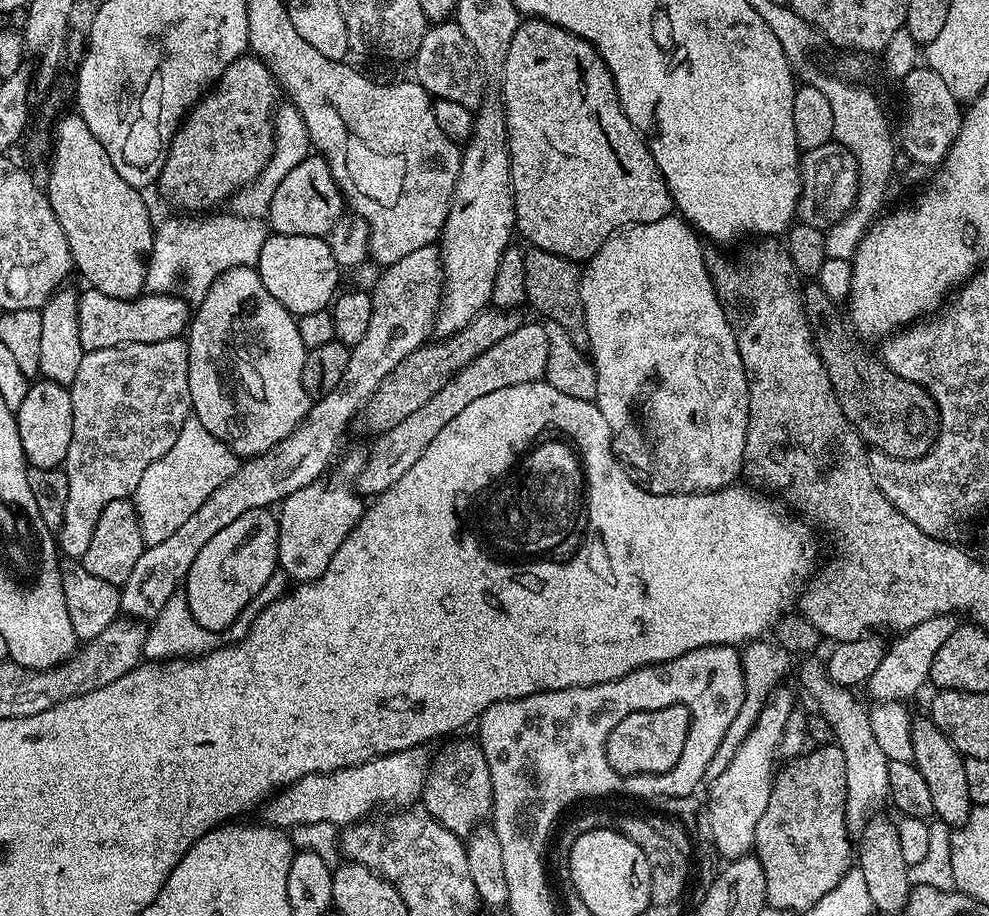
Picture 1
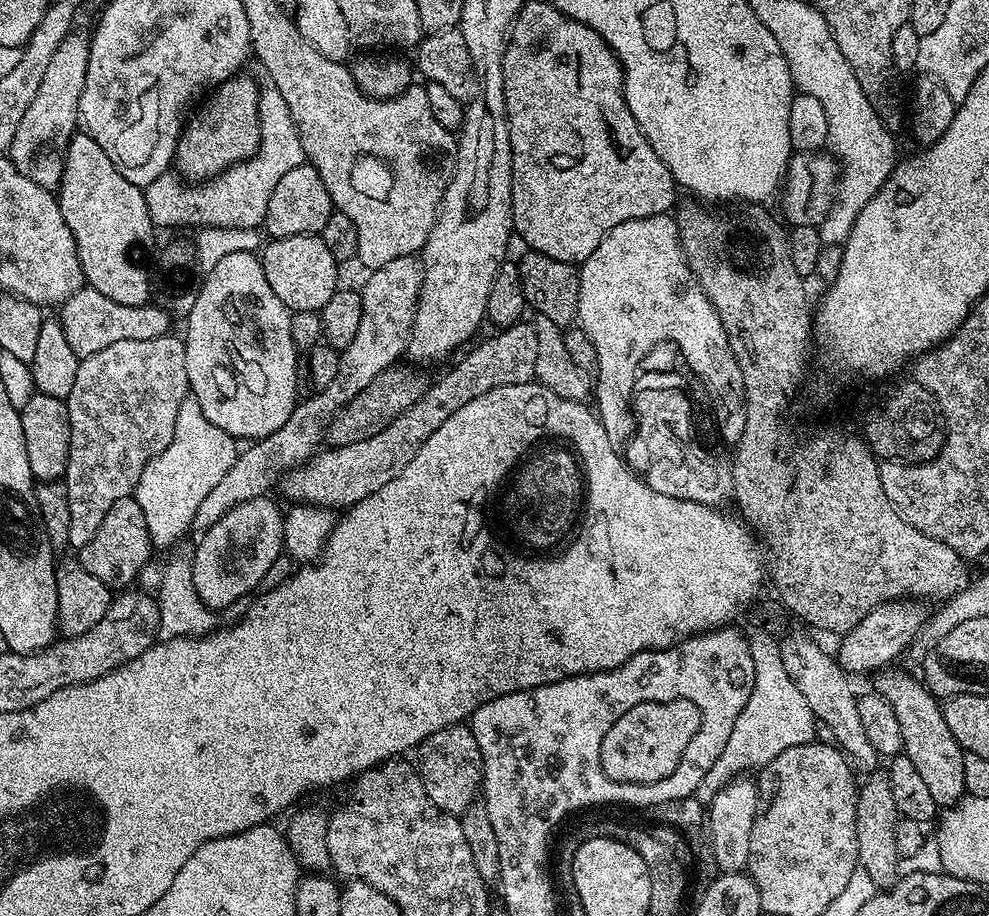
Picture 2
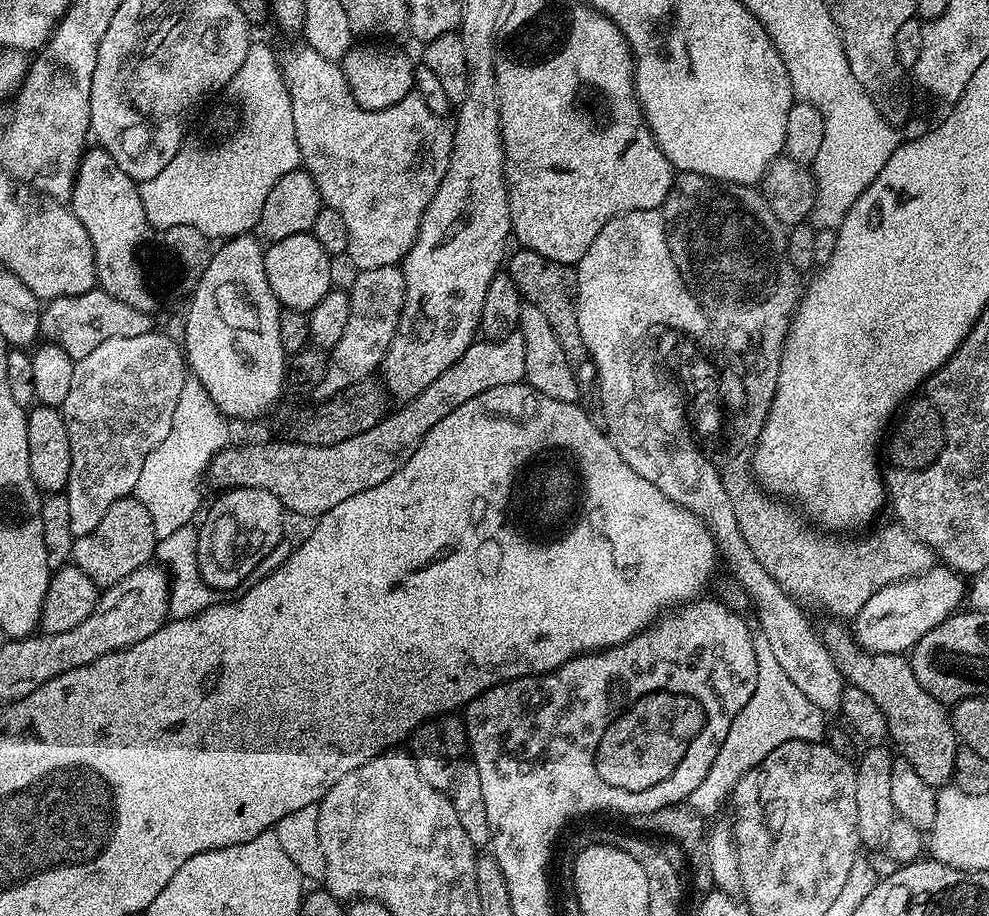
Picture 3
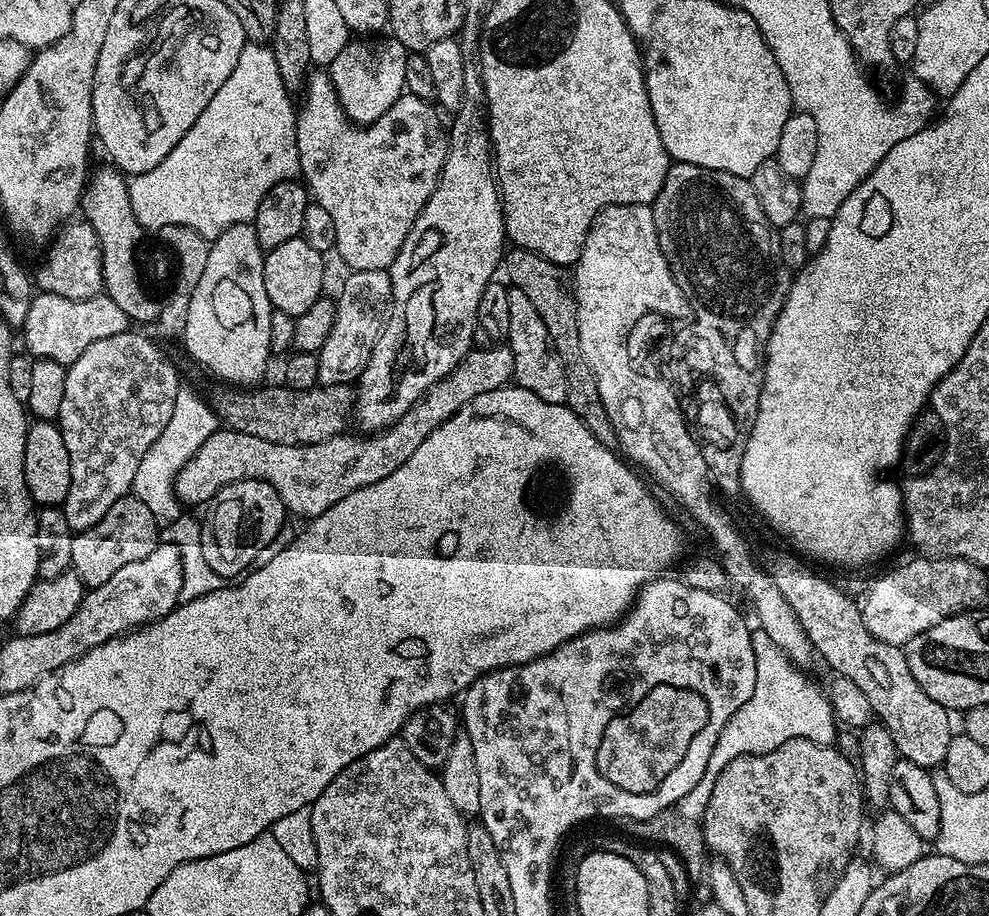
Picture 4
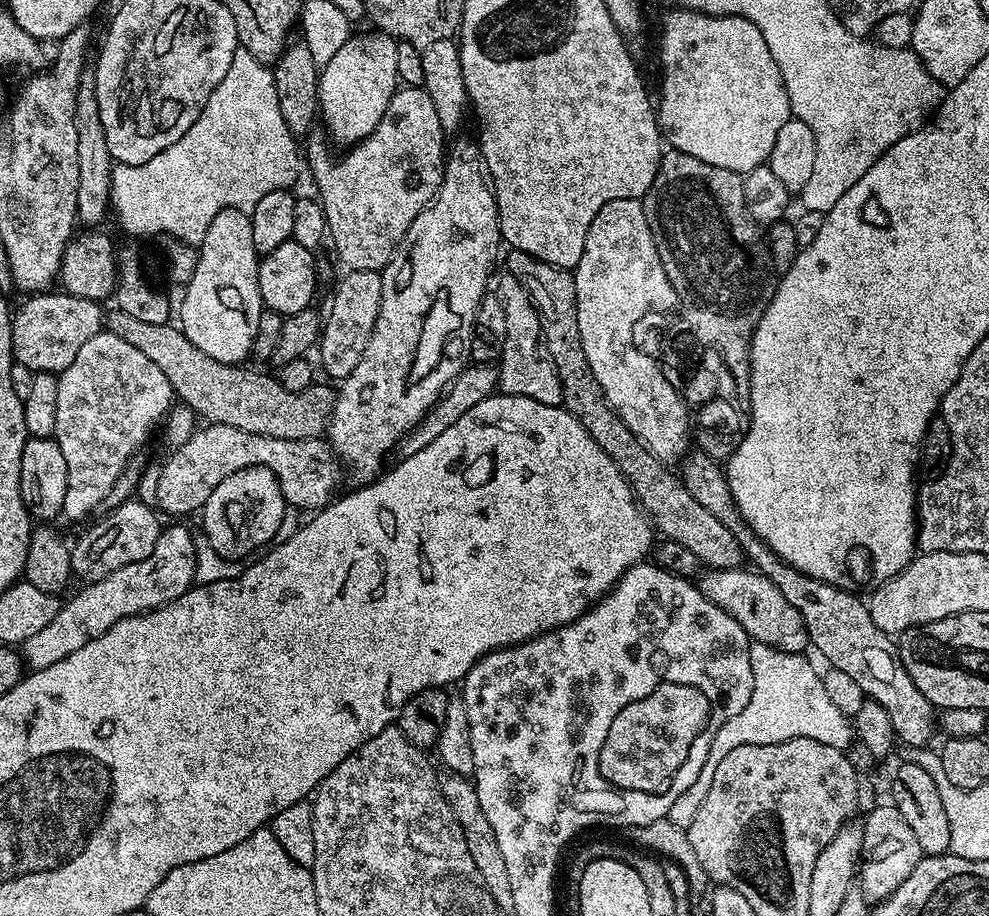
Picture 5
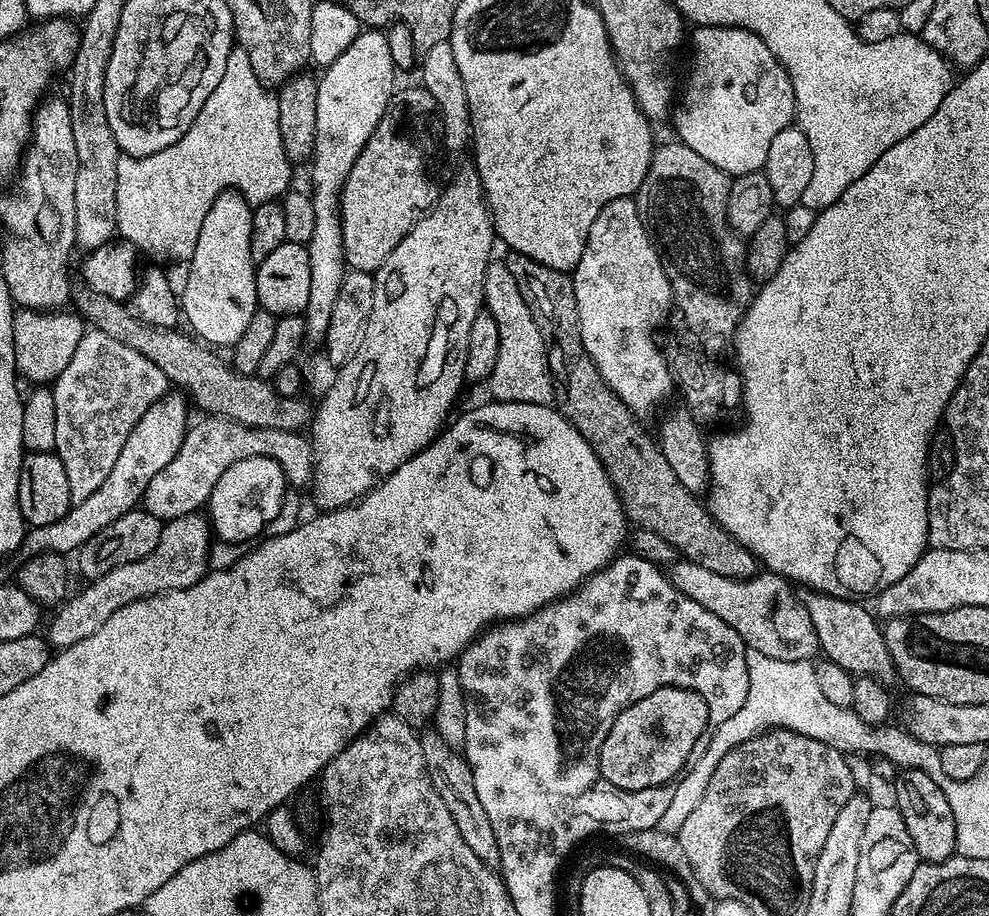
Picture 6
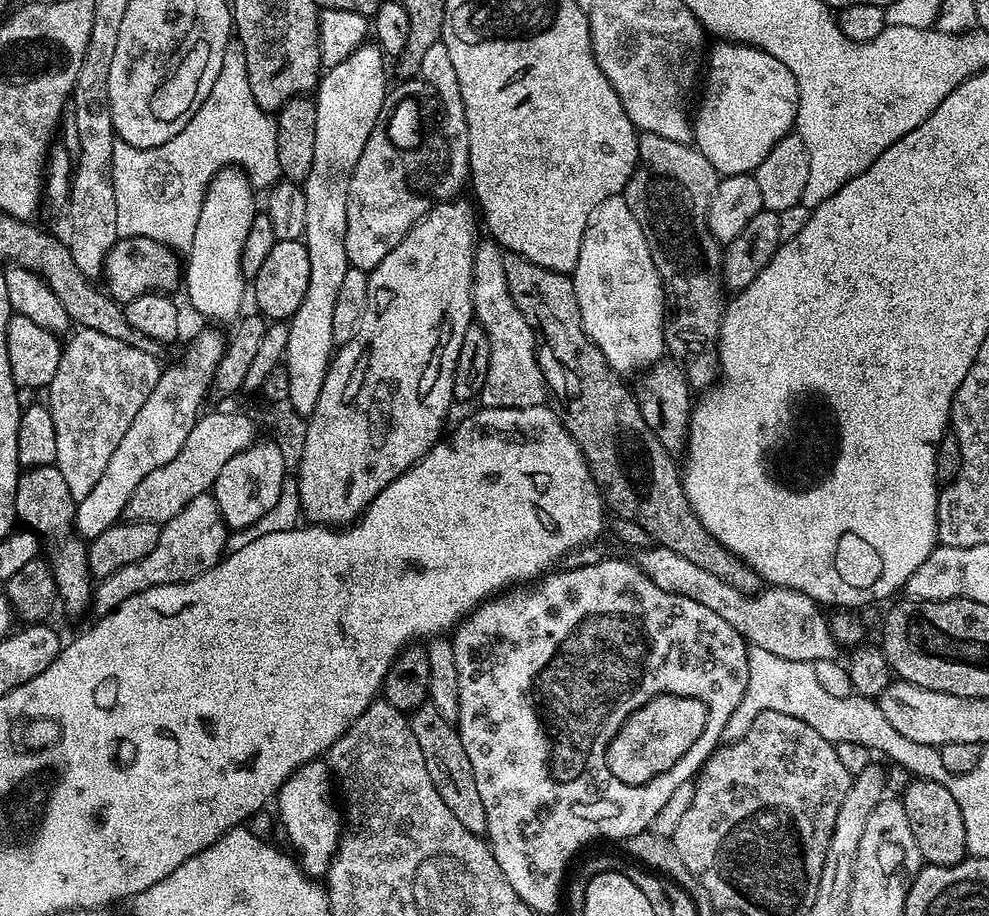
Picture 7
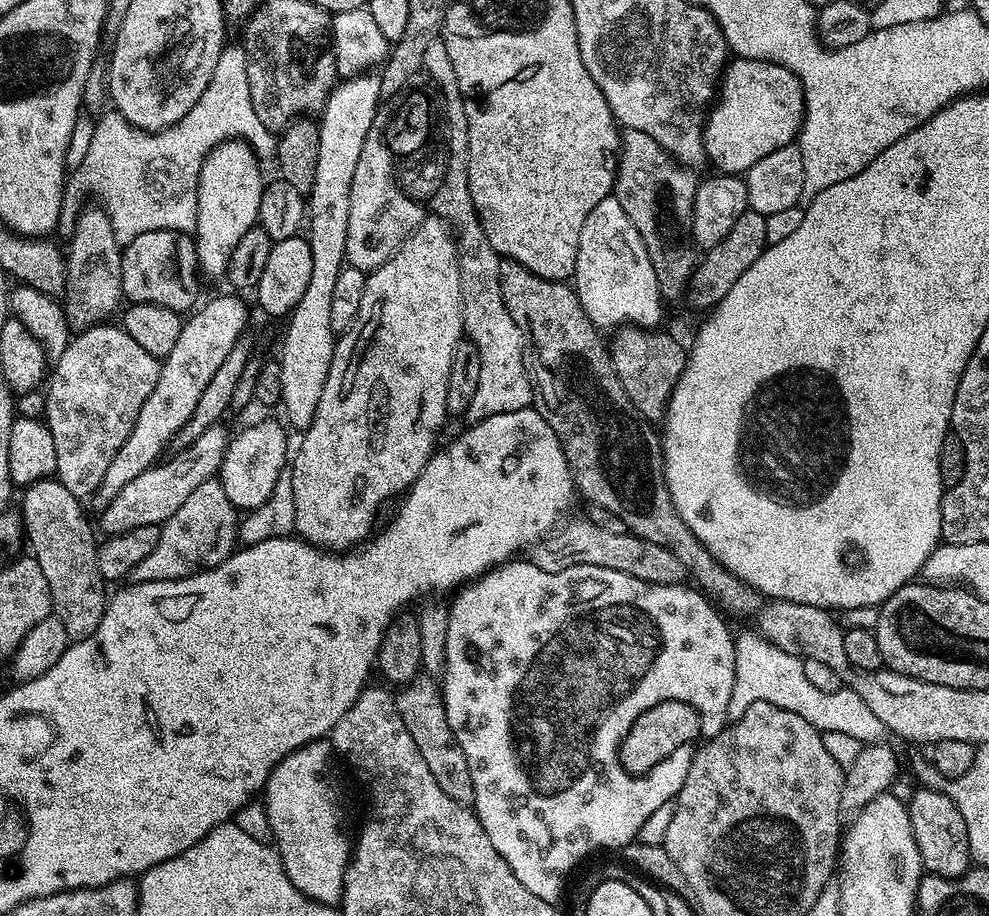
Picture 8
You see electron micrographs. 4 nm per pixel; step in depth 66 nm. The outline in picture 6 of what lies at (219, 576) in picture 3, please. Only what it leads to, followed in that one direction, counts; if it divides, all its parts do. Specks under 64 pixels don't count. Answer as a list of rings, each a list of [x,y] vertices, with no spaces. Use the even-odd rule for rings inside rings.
[[[255,456],[234,462],[234,466],[230,466],[230,470],[224,471],[222,478],[218,478],[218,486],[214,486],[206,505],[206,515],[215,539],[236,545],[255,541],[265,531],[267,524],[278,516],[285,491],[284,471],[274,458]]]

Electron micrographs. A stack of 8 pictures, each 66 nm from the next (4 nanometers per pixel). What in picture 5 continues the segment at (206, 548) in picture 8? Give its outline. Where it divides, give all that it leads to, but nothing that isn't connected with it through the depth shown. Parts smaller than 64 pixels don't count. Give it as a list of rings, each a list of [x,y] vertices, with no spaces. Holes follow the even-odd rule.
[[[183,523],[173,524],[176,524],[173,528],[165,527],[161,531],[150,558],[130,562],[130,566],[122,566],[122,570],[114,570],[114,574],[106,574],[106,578],[98,582],[84,584],[81,592],[65,599],[54,622],[38,630],[38,634],[22,646],[23,663],[32,670],[54,666],[54,662],[62,662],[62,658],[86,646],[86,642],[94,642],[94,638],[106,634],[114,622],[152,612],[186,594],[196,580],[196,536],[180,525]]]

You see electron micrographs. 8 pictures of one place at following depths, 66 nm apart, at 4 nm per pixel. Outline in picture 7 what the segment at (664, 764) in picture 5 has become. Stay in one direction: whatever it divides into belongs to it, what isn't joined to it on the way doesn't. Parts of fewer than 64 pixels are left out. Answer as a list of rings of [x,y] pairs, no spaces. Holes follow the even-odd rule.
[[[662,694],[650,698],[646,706],[638,706],[626,722],[614,734],[608,747],[608,769],[618,782],[626,782],[630,786],[638,786],[650,782],[650,778],[658,778],[666,770],[676,767],[676,763],[684,759],[687,752],[693,751],[696,744],[705,739],[708,731],[708,707],[698,698],[679,696],[678,694]]]

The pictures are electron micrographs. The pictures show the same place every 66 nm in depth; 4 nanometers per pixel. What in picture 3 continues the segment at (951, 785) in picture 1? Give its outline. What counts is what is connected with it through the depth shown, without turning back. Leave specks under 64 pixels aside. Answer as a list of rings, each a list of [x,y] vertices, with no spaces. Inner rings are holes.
[[[828,623],[832,624],[826,625],[824,632],[822,628],[822,639],[844,680],[878,702],[882,714],[886,714],[891,743],[896,743],[895,751],[903,760],[914,766],[914,771],[927,785],[945,787],[954,776],[954,758],[958,747],[949,709],[922,690],[918,678],[914,678],[911,663],[903,655],[867,652],[856,643],[855,635],[840,625],[843,623]]]

